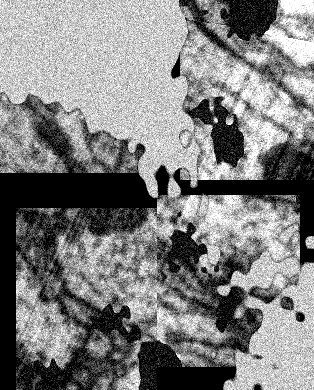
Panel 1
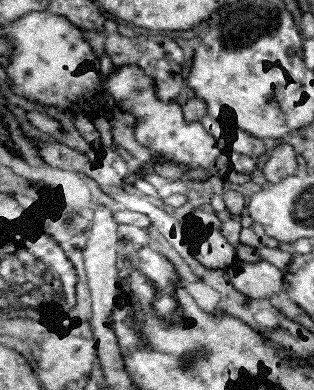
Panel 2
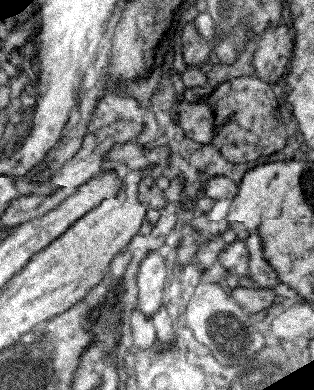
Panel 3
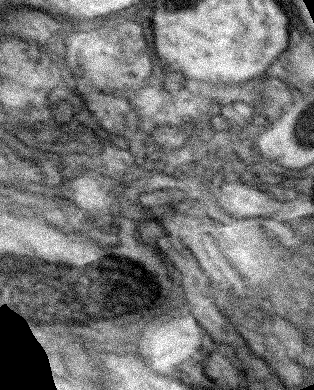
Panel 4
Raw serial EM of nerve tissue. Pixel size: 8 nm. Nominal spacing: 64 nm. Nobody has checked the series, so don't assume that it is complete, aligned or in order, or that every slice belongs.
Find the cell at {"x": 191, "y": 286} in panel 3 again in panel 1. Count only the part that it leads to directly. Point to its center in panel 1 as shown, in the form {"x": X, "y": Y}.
{"x": 80, "y": 375}

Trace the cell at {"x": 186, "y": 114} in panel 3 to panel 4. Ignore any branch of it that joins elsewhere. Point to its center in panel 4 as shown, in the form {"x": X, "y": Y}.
{"x": 110, "y": 110}

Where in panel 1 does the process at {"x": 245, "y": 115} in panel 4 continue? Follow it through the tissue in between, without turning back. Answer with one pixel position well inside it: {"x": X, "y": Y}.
{"x": 99, "y": 345}

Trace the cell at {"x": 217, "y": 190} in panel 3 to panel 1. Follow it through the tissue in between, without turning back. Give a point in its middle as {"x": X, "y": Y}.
{"x": 54, "y": 287}

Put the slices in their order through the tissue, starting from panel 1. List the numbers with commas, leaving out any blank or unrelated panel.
1, 2, 4, 3

